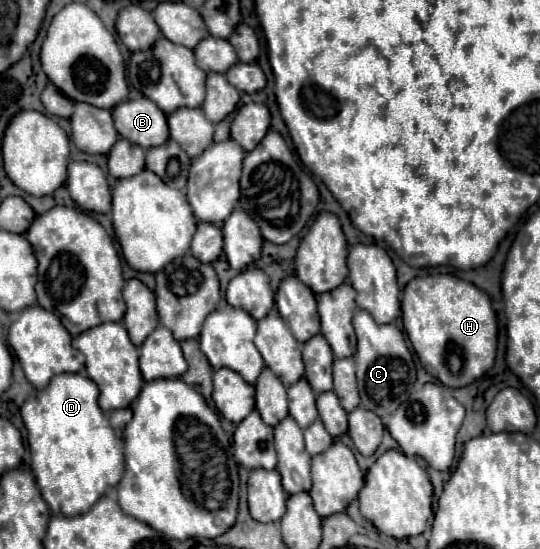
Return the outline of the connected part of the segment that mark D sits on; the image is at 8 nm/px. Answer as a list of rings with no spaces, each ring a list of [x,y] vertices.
[[[65,373],[65,375],[55,375],[45,389],[31,393],[20,408],[27,431],[29,451],[31,451],[31,467],[37,485],[41,489],[41,495],[47,501],[51,513],[73,517],[89,511],[89,507],[101,495],[105,495],[109,489],[113,489],[119,483],[125,471],[123,451],[117,447],[115,433],[109,425],[107,415],[101,411],[97,403],[97,395],[99,395],[99,387],[93,383],[93,379],[89,379],[83,373]]]

